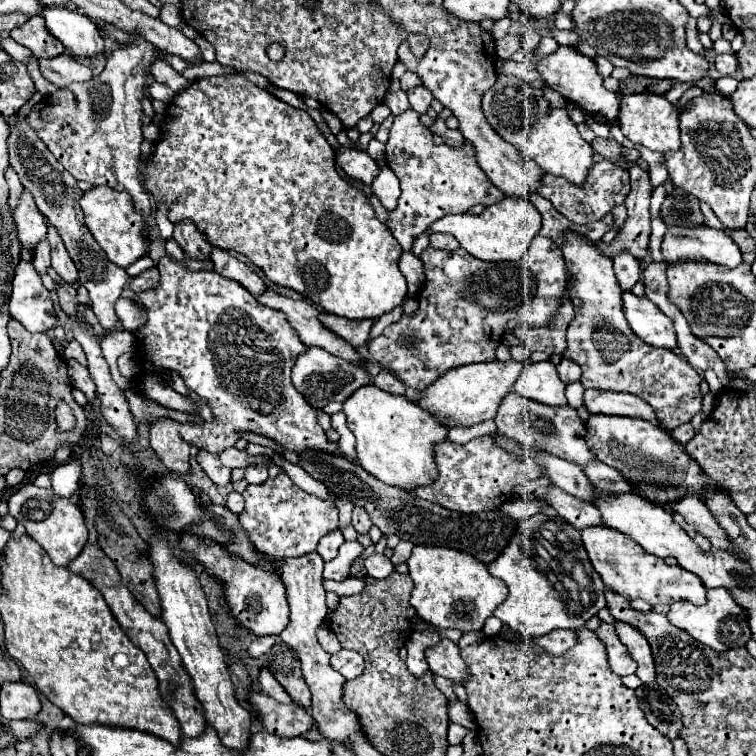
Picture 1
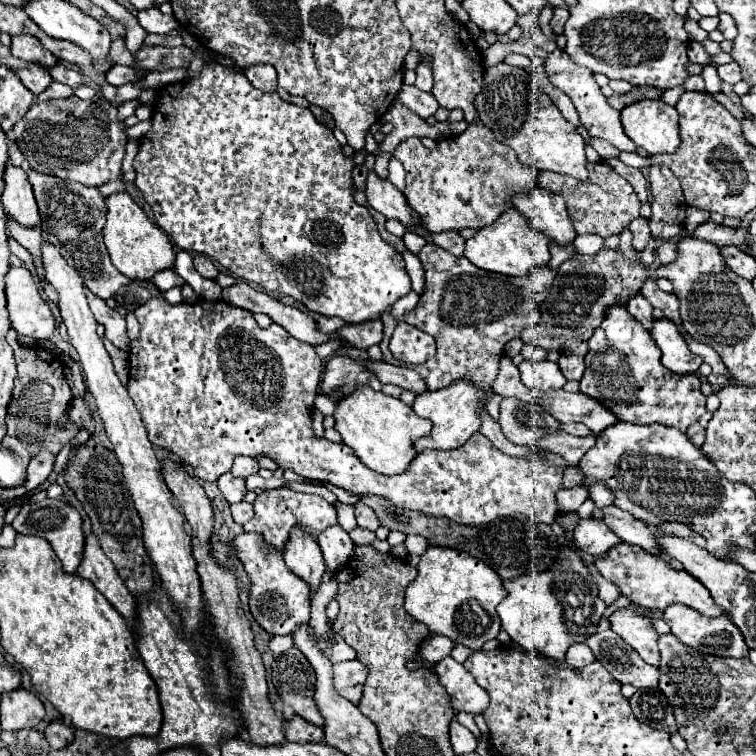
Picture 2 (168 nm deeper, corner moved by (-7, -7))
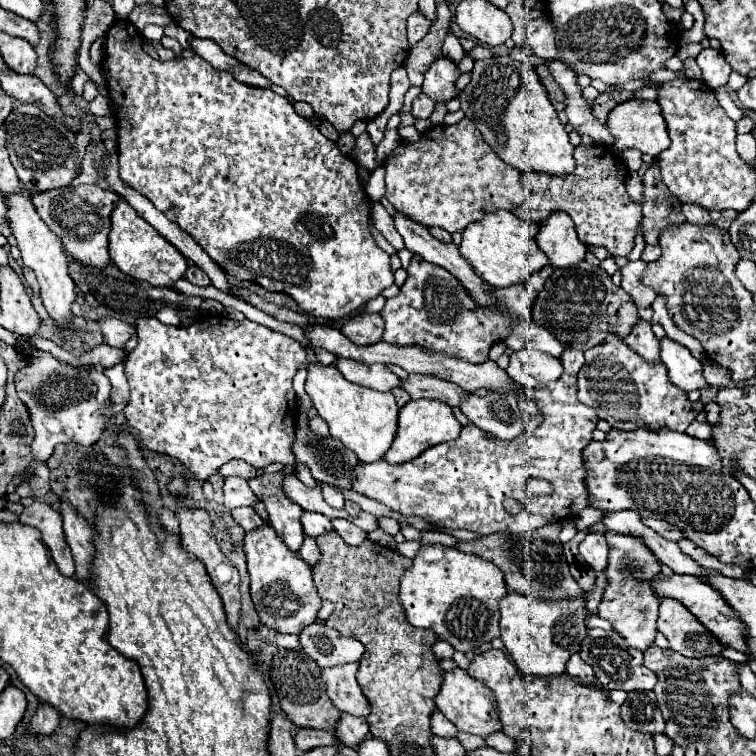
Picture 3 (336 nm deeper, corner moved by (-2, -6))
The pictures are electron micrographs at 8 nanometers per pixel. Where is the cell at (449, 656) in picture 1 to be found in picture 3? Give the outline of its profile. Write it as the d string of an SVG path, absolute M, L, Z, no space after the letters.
M459 667L445 673L441 691L435 697L435 705L459 731L467 731L479 737L489 737L501 731L501 721L499 721L499 713L497 713L497 705L491 689L485 687L485 683L475 681L471 675L467 675L467 671Z

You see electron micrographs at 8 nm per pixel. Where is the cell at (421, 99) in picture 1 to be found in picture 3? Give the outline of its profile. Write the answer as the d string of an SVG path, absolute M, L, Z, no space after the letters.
M421 93L421 95L413 101L411 113L413 113L417 119L429 119L429 115L433 113L433 107L435 107L435 101L433 101L433 99L427 99L427 95Z

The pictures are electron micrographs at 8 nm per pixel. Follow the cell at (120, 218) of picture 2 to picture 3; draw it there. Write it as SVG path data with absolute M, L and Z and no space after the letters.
M121 199L121 203L111 213L111 233L109 233L109 255L111 261L127 275L147 281L155 287L173 287L175 281L185 277L187 259L173 247L167 239L163 239L143 217L135 213L135 209Z

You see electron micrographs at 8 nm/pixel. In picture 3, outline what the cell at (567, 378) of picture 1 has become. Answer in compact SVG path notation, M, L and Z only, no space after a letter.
M565 349L563 357L561 357L561 363L563 363L563 369L565 369L567 373L577 375L577 373L579 373L579 369L583 367L583 363L585 363L585 357L583 357L583 353L581 353L581 351Z

